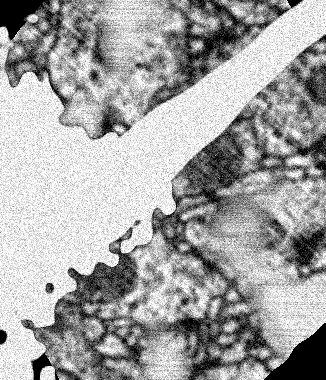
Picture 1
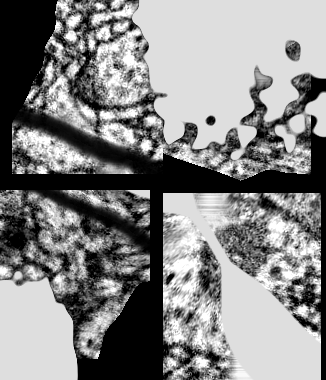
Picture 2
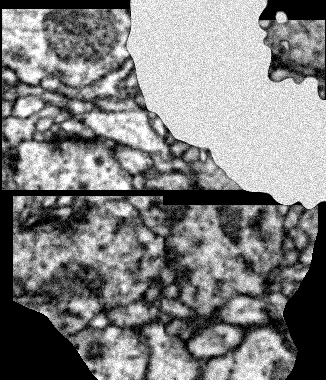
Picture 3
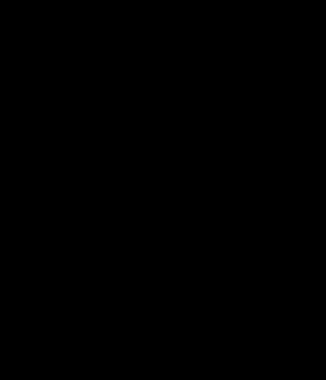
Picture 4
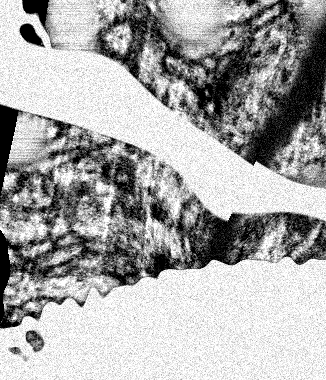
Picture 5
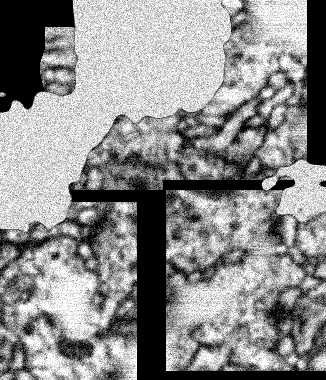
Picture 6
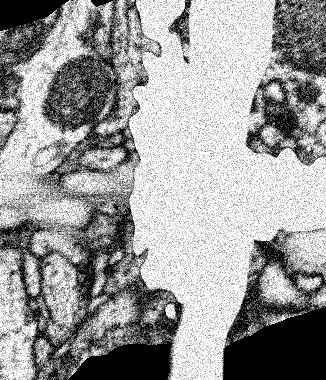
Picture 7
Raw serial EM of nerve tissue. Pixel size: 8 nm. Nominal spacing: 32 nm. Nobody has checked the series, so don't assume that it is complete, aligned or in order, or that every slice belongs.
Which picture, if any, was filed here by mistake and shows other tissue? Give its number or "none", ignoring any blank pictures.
7

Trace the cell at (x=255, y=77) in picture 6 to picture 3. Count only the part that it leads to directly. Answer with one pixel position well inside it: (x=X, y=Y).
(x=66, y=31)

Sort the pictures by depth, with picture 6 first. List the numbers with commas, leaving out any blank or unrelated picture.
6, 2, 5, 1, 3

